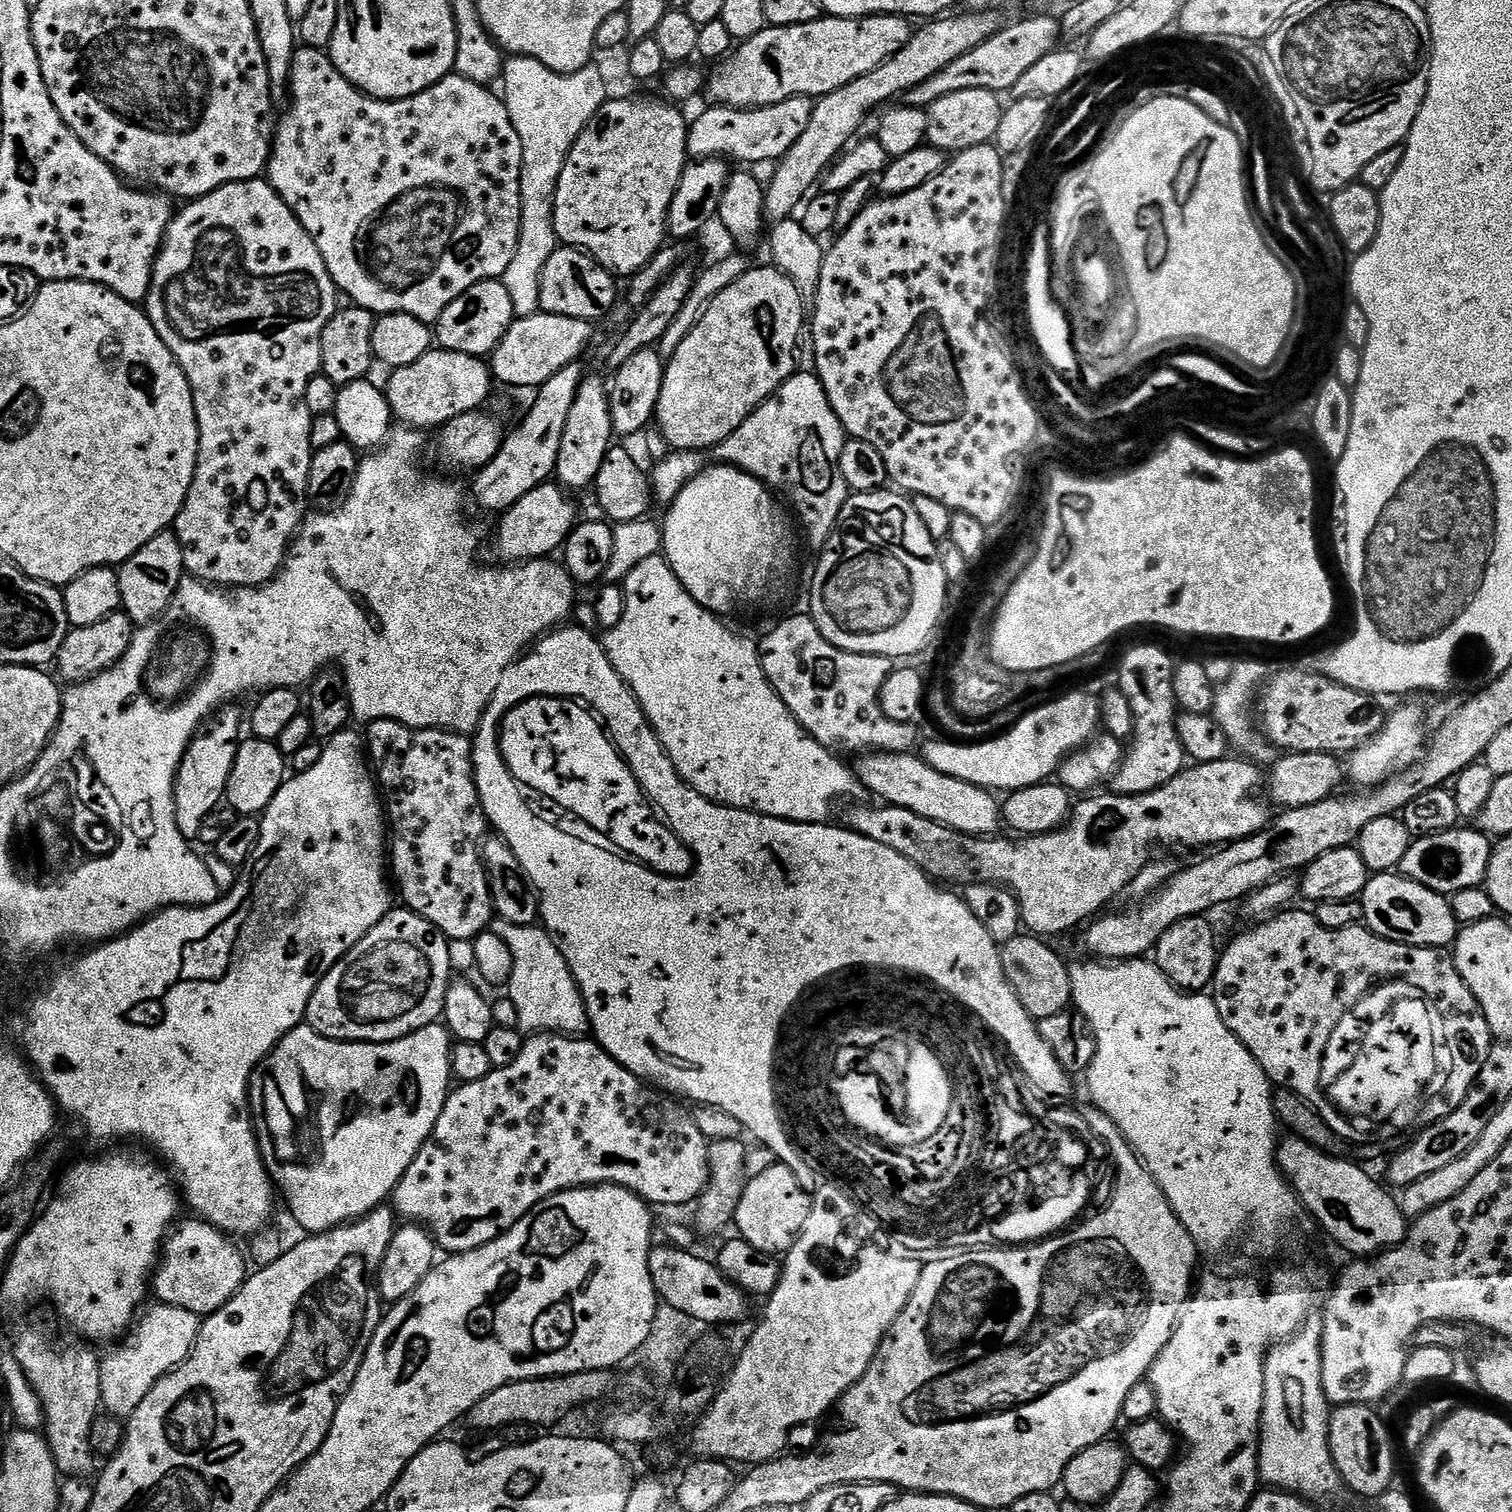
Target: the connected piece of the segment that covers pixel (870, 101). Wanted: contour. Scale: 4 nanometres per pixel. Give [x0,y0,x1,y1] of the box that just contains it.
[764,10,1002,222]

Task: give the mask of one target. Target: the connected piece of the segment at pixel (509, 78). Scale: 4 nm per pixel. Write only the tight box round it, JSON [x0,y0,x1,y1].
[502,56,610,317]

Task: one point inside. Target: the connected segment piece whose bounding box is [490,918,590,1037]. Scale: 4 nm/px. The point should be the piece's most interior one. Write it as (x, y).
(543, 988)

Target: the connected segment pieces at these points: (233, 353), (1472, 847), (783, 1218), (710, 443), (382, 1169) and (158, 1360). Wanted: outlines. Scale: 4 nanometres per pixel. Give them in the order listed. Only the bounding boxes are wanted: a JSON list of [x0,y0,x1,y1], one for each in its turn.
[[146,178,338,590],[1399,826,1494,898],[734,1163,813,1254],[654,266,806,451],[248,1022,453,1234],[100,1302,202,1417]]

